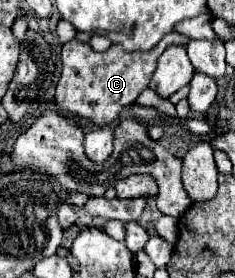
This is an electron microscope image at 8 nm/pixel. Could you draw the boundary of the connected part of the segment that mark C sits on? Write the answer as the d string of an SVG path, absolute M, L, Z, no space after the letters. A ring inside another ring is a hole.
M169 32L163 36L163 40L151 48L151 52L123 52L119 44L111 46L107 52L93 52L89 44L71 40L63 44L61 50L61 78L57 82L57 92L55 92L55 102L63 114L73 114L79 118L85 118L97 126L105 124L115 124L119 112L137 100L137 96L149 86L151 76L157 66L157 58L163 54L163 50L171 44L181 44L187 46L191 42L189 36L183 36L179 32Z

